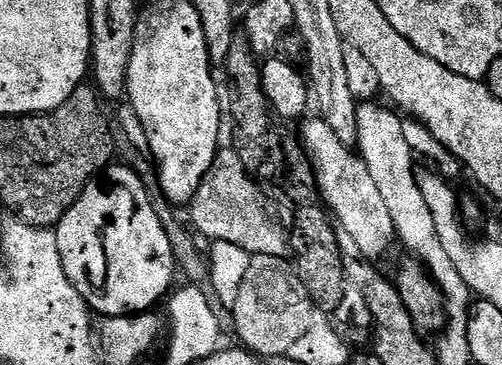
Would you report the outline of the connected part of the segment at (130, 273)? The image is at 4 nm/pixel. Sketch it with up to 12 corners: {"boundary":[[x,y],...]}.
{"boundary":[[105,168],[54,235],[101,317],[173,291],[170,241],[133,169]]}

